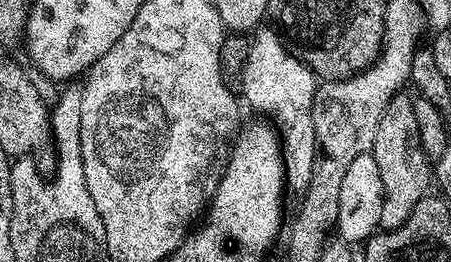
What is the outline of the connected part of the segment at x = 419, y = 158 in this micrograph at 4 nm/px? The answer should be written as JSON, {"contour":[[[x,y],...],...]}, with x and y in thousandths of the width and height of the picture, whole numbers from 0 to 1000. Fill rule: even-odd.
{"contour":[[[878,366],[860,393],[860,408],[851,408],[825,580],[834,637],[843,637],[843,698],[851,698],[843,863],[849,878],[885,874],[905,821],[914,821],[914,790],[922,790],[922,775],[931,775],[931,760],[947,748],[958,721],[958,615],[936,573],[922,500],[922,424],[907,366]]]}

